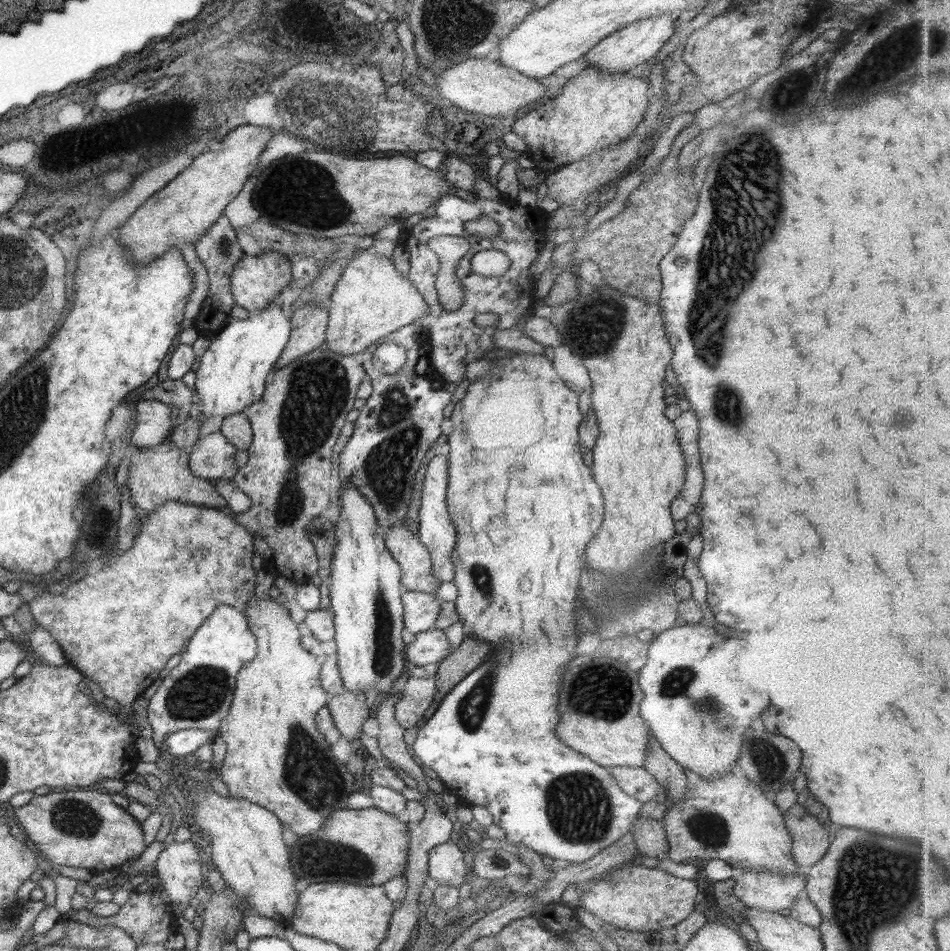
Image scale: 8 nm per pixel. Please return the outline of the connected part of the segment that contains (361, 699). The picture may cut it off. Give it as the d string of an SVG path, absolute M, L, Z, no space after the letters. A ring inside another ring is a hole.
M344 689L328 702L336 729L350 743L360 738L364 722L372 716L364 694L365 692L354 693Z

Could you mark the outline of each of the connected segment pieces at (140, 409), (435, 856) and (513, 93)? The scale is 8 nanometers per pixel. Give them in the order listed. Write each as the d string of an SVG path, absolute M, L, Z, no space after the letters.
M145 400L136 404L136 425L130 433L134 448L154 447L169 438L174 429L171 410L168 404L158 400Z
M460 838L440 844L430 850L429 876L435 878L439 886L462 887L467 865L464 862L464 846Z
M472 57L452 67L444 69L435 78L436 86L440 89L441 96L453 104L462 107L465 111L480 113L489 117L500 117L510 112L524 108L526 104L538 102L544 97L546 88L536 78L524 76L517 70L505 67L499 61L492 61L486 57Z

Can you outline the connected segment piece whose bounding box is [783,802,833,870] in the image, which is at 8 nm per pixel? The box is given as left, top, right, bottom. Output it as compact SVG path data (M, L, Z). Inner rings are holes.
M796 803L783 815L788 834L792 838L792 856L802 869L816 865L832 844L832 833L816 816Z

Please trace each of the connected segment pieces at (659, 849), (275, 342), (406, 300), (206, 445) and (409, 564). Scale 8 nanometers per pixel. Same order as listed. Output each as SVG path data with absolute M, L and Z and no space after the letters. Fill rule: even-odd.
M638 817L630 830L637 850L644 856L664 860L670 851L669 840L662 821Z
M270 303L246 319L232 317L212 336L210 346L200 357L196 370L195 393L202 402L202 422L216 416L227 418L231 414L244 412L250 403L262 399L276 361L290 340L291 319L284 314L280 304Z
M373 248L357 249L344 266L327 306L329 321L325 341L328 349L342 355L360 356L372 343L412 324L428 312L424 297L396 270L390 257L378 255Z
M221 433L198 438L189 450L189 466L194 476L215 482L217 479L233 480L238 472L234 462L237 448Z
M403 524L392 525L382 532L384 542L400 565L403 590L437 595L442 582L432 574L432 558L428 548Z

